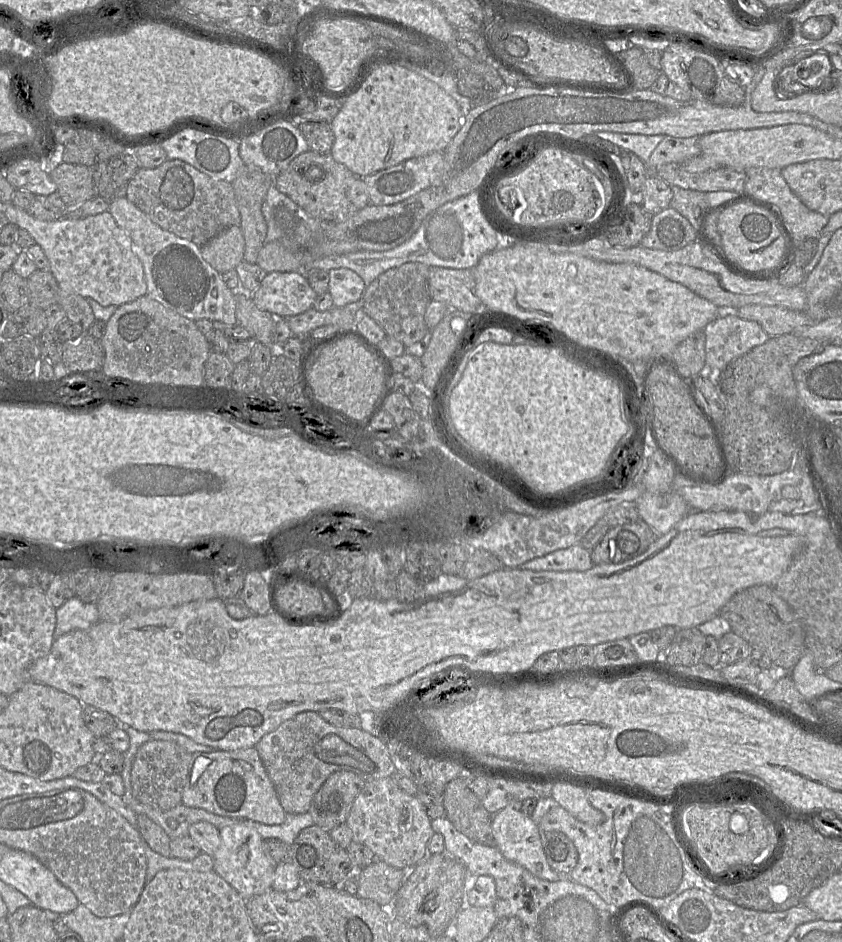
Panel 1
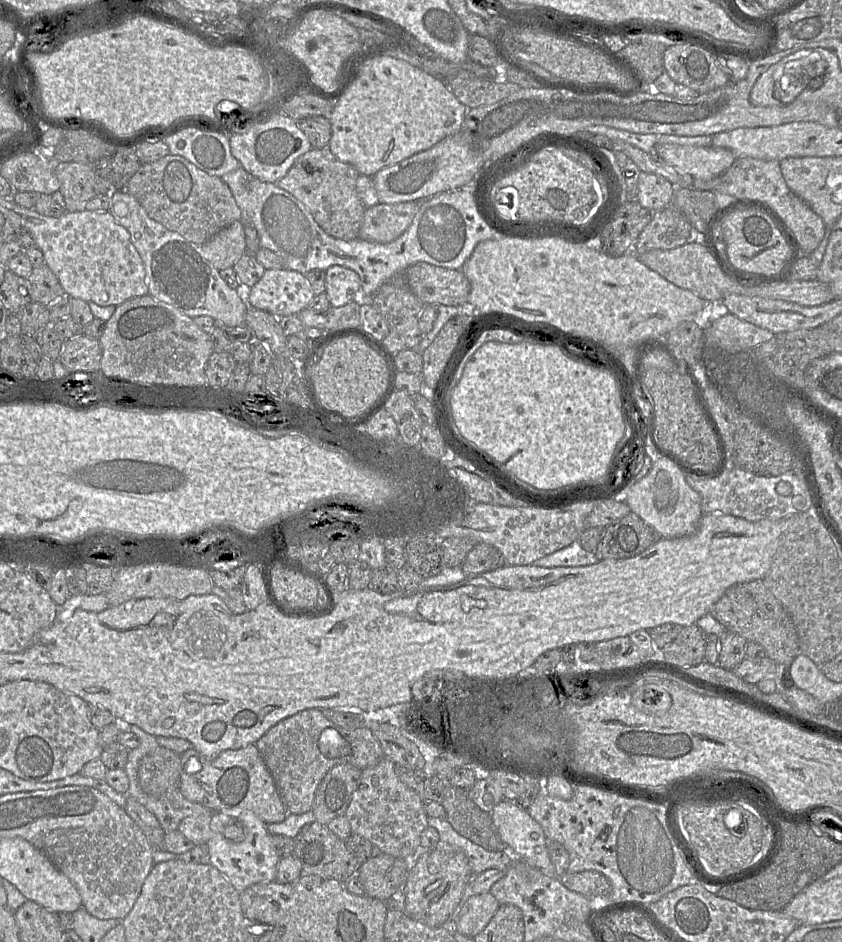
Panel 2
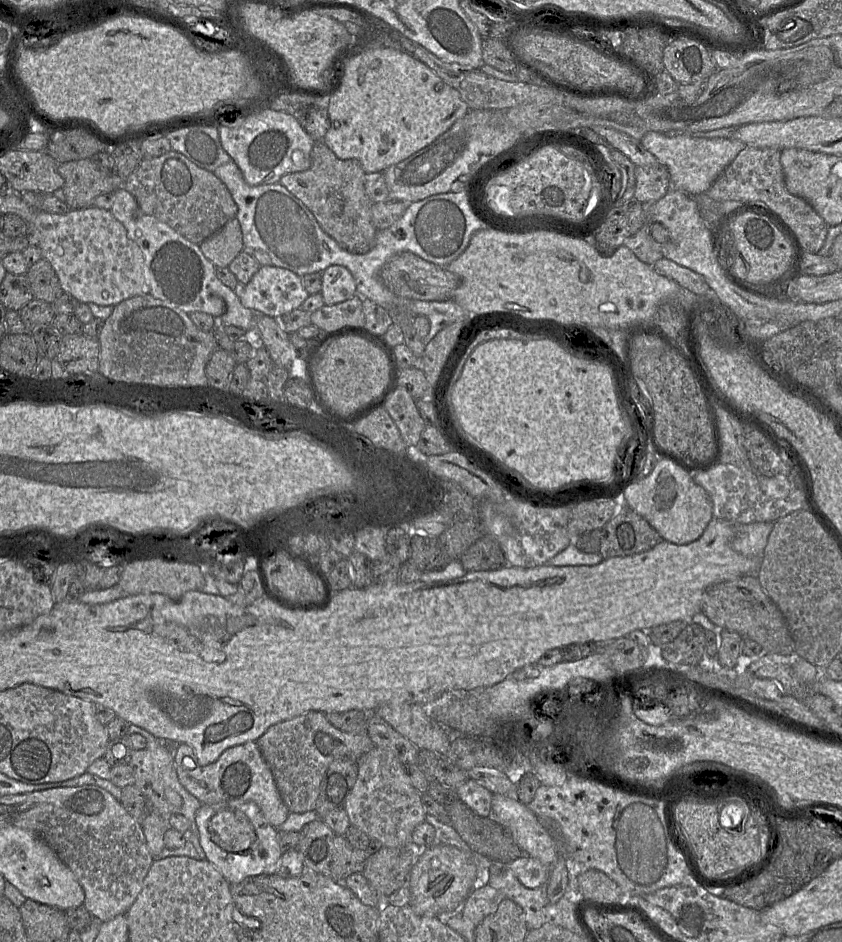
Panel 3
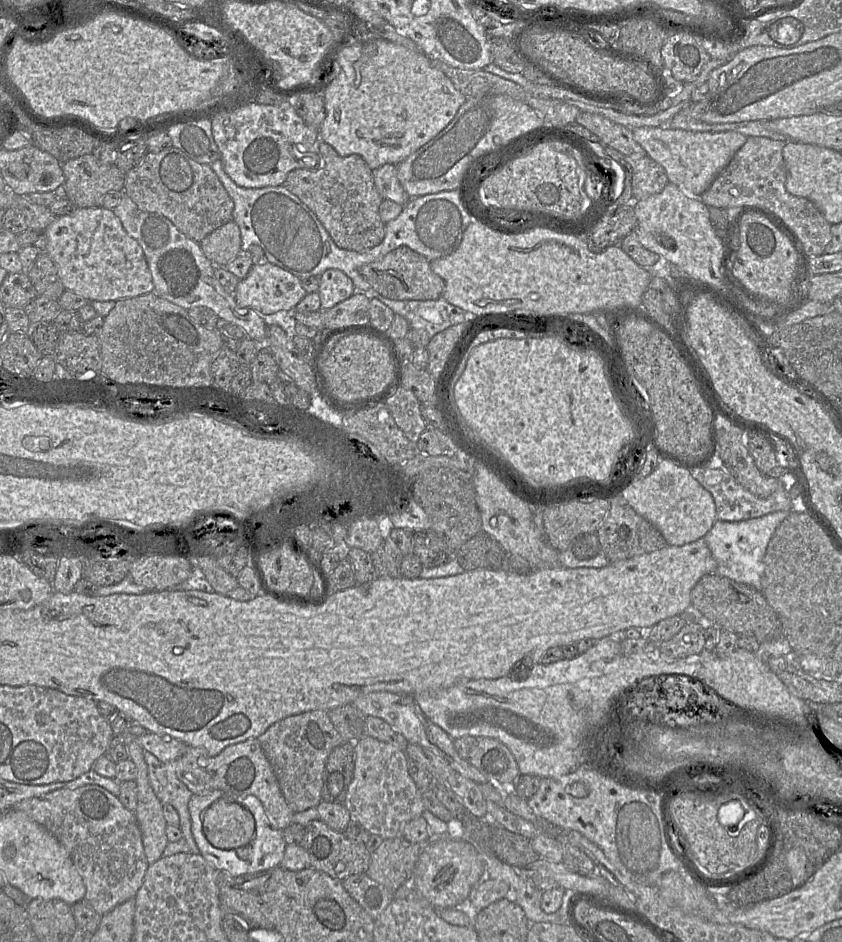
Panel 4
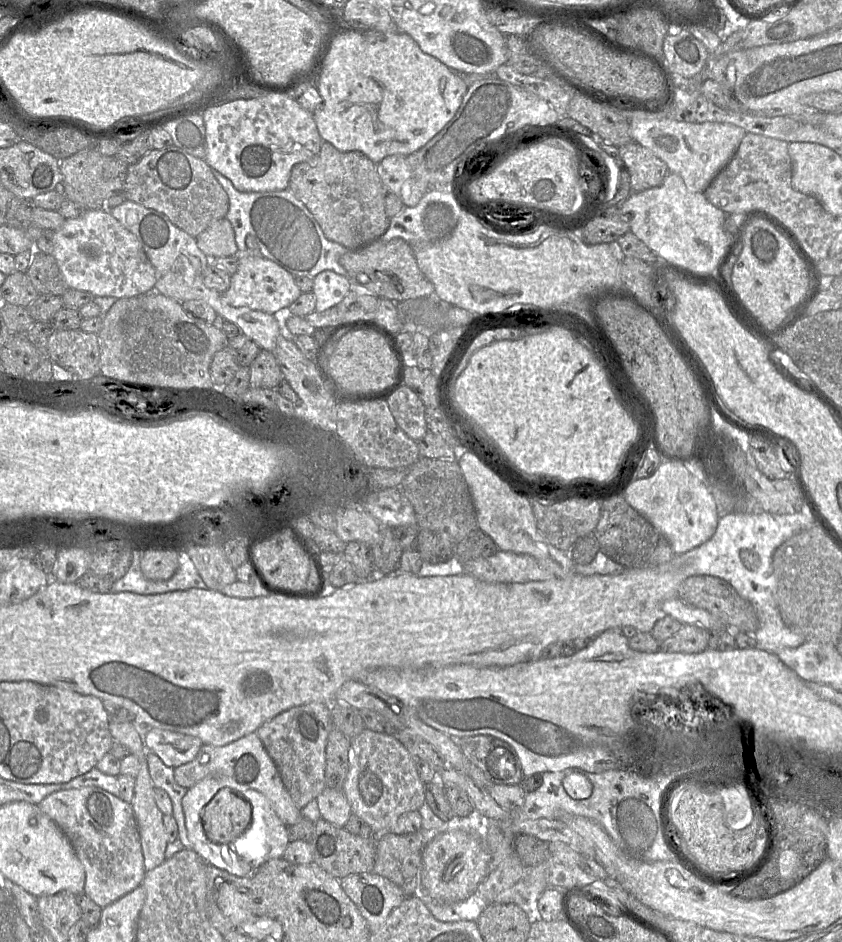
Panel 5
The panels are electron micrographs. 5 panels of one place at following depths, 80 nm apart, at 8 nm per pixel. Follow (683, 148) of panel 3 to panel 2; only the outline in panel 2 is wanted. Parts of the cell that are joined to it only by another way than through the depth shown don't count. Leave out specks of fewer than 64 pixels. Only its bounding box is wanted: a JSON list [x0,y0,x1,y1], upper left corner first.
[655,144,736,180]

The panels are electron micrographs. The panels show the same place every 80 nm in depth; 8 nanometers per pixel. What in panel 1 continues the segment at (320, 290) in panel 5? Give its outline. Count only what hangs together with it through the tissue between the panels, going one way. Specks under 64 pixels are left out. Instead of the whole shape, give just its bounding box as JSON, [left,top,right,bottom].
[328,268,366,307]

